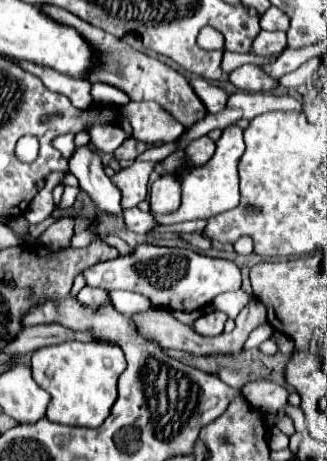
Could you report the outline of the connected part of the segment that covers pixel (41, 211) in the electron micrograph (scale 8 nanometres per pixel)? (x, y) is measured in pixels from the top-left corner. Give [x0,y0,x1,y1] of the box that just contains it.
[25,189,55,223]

